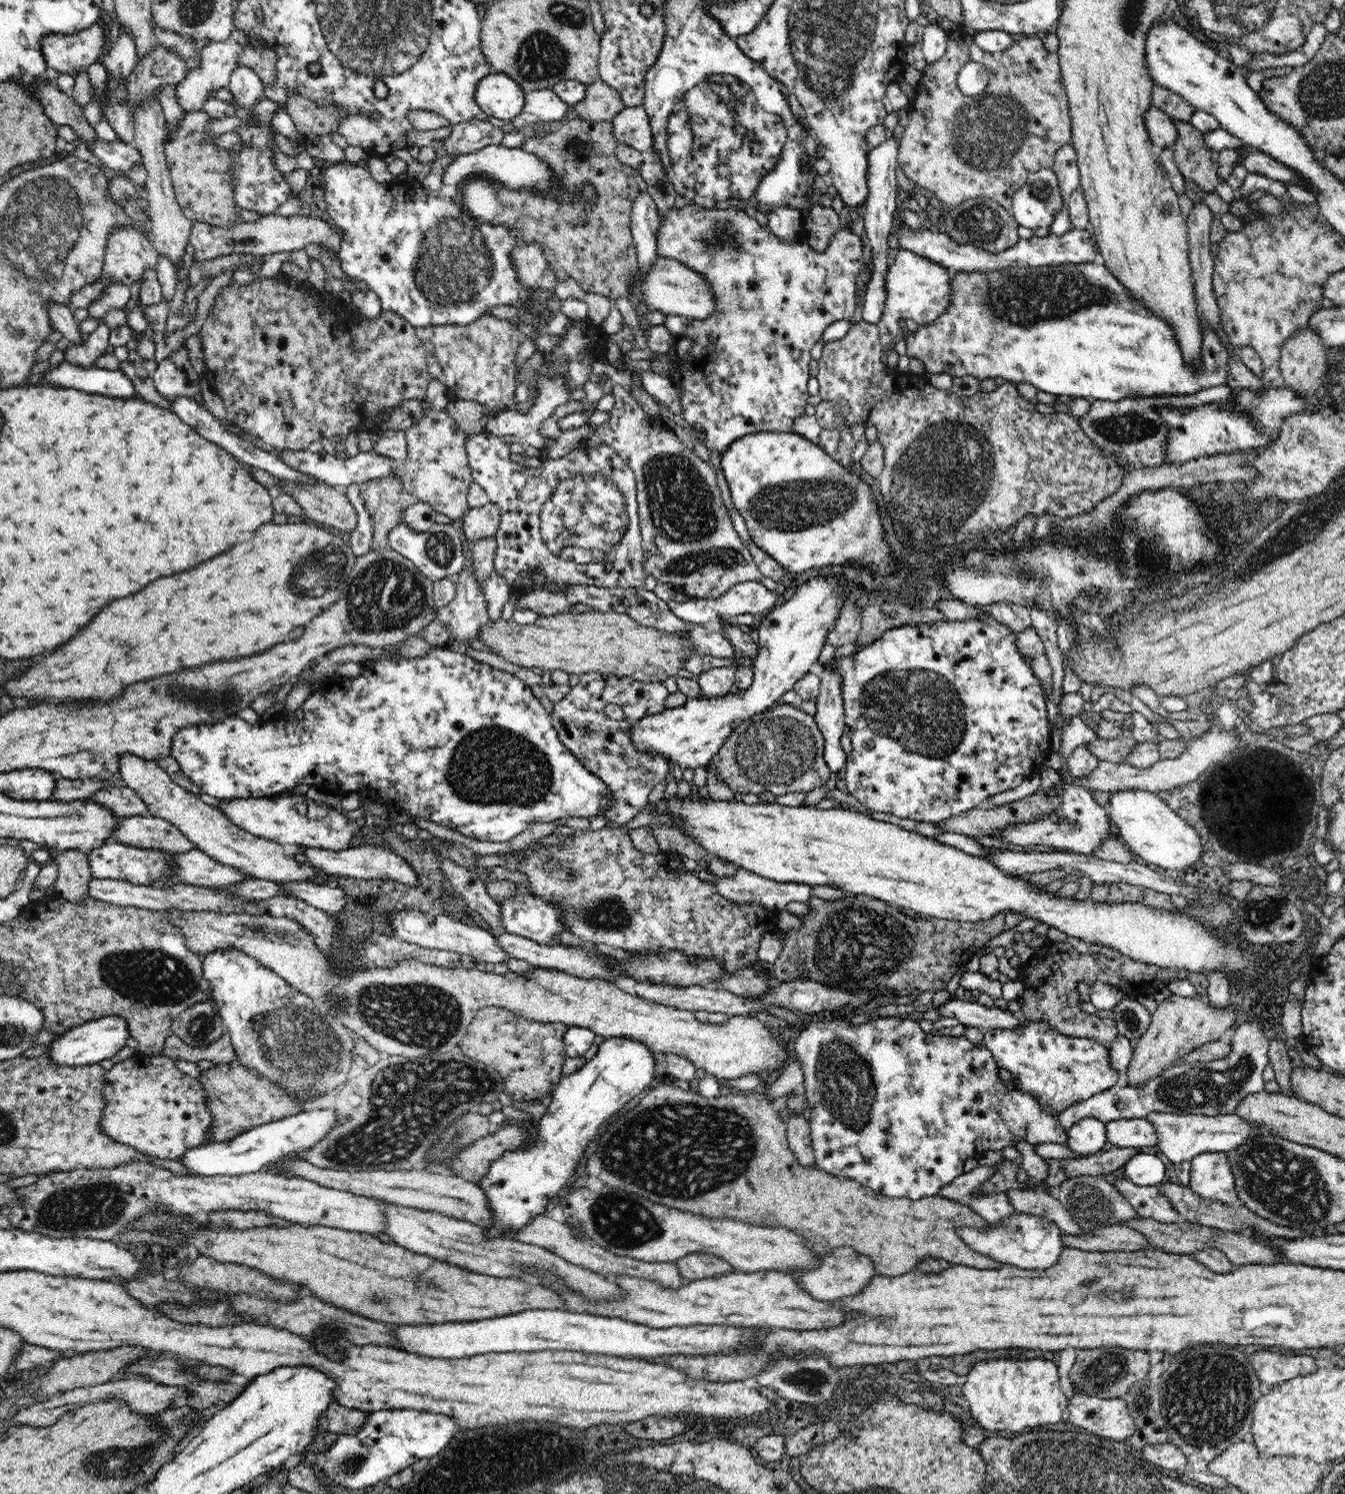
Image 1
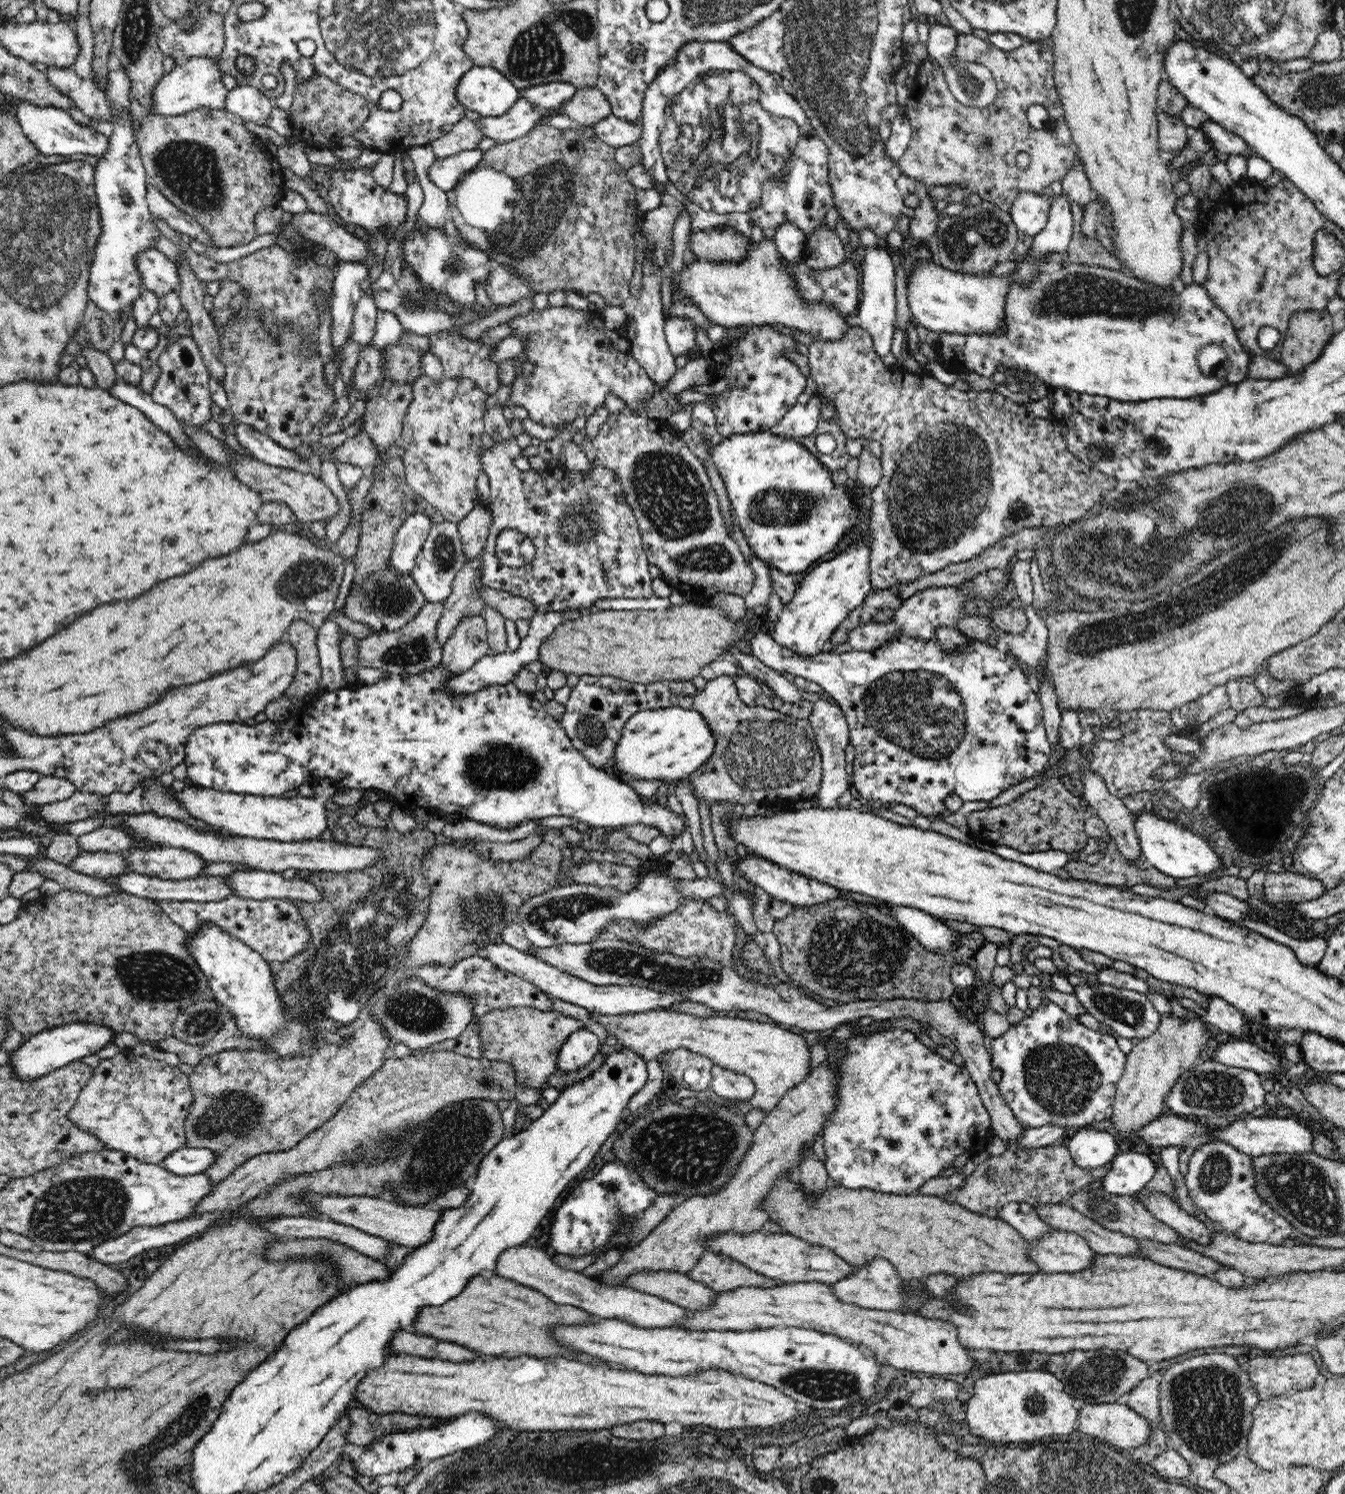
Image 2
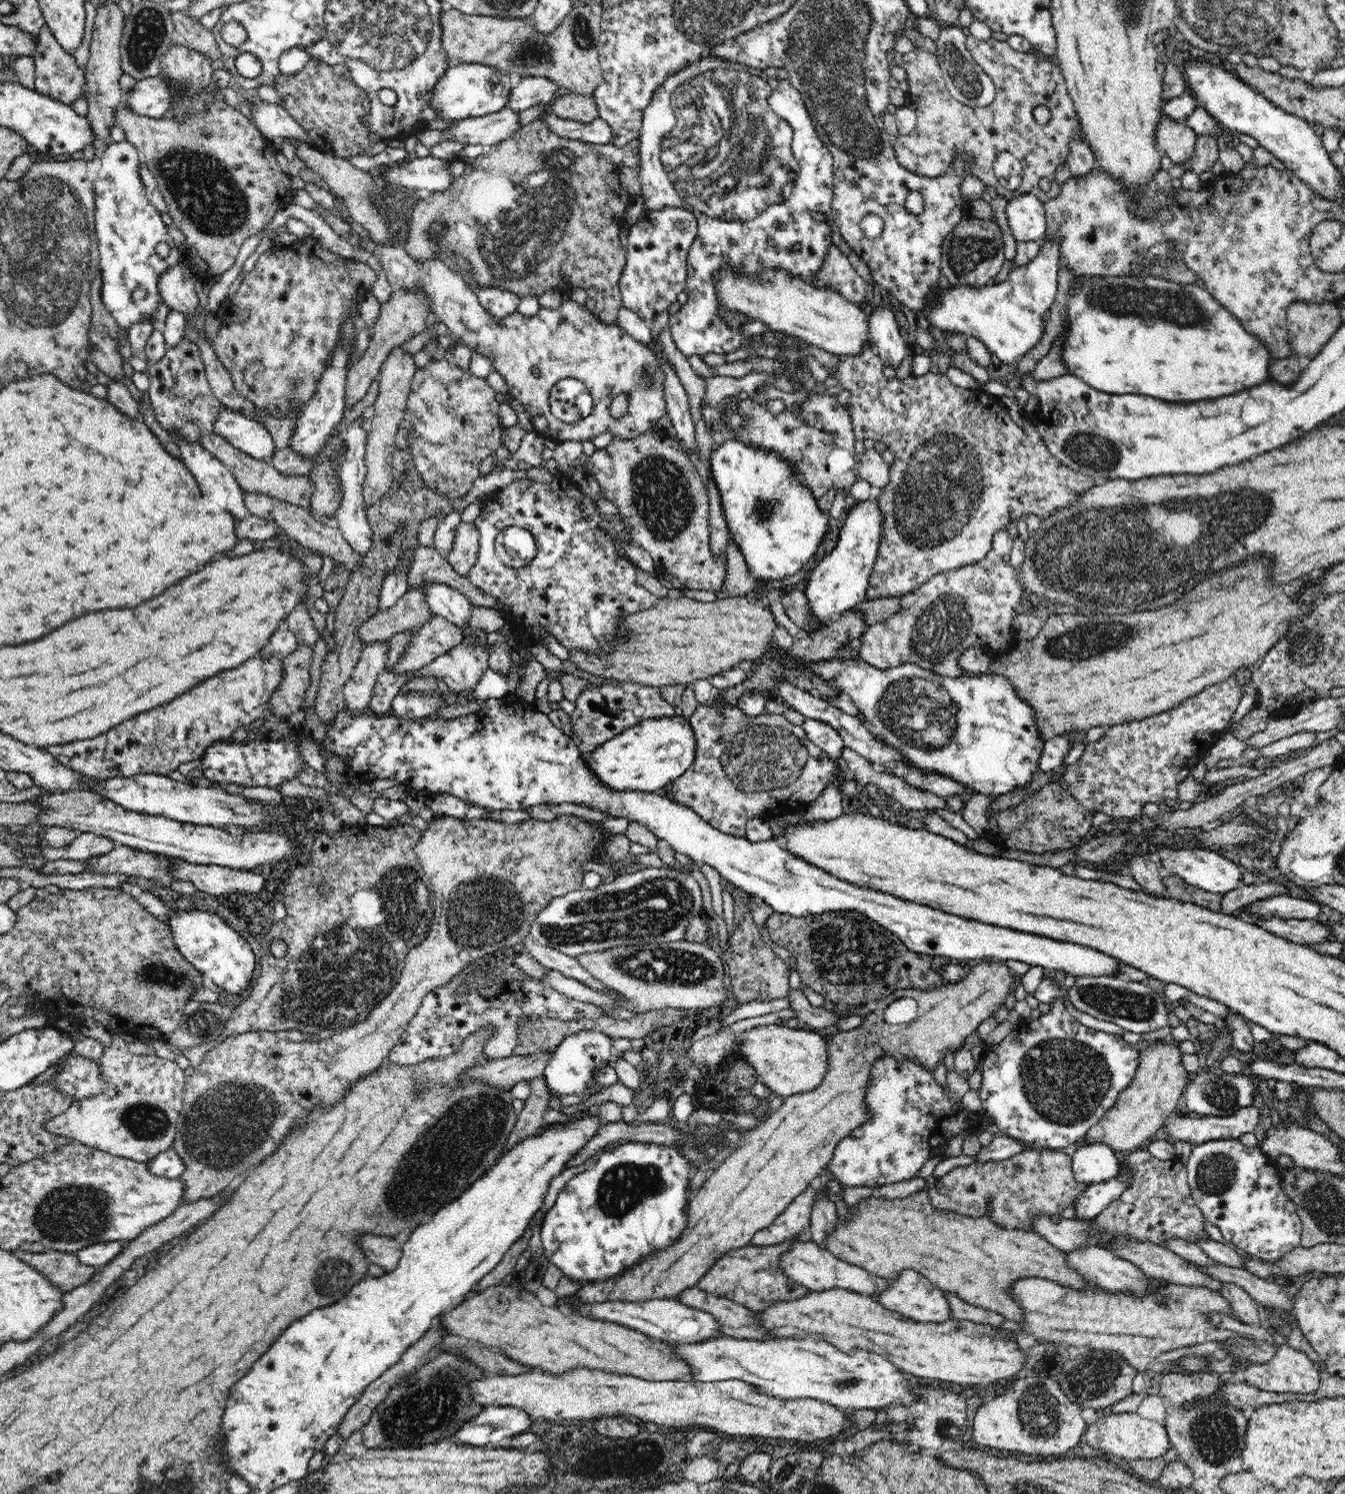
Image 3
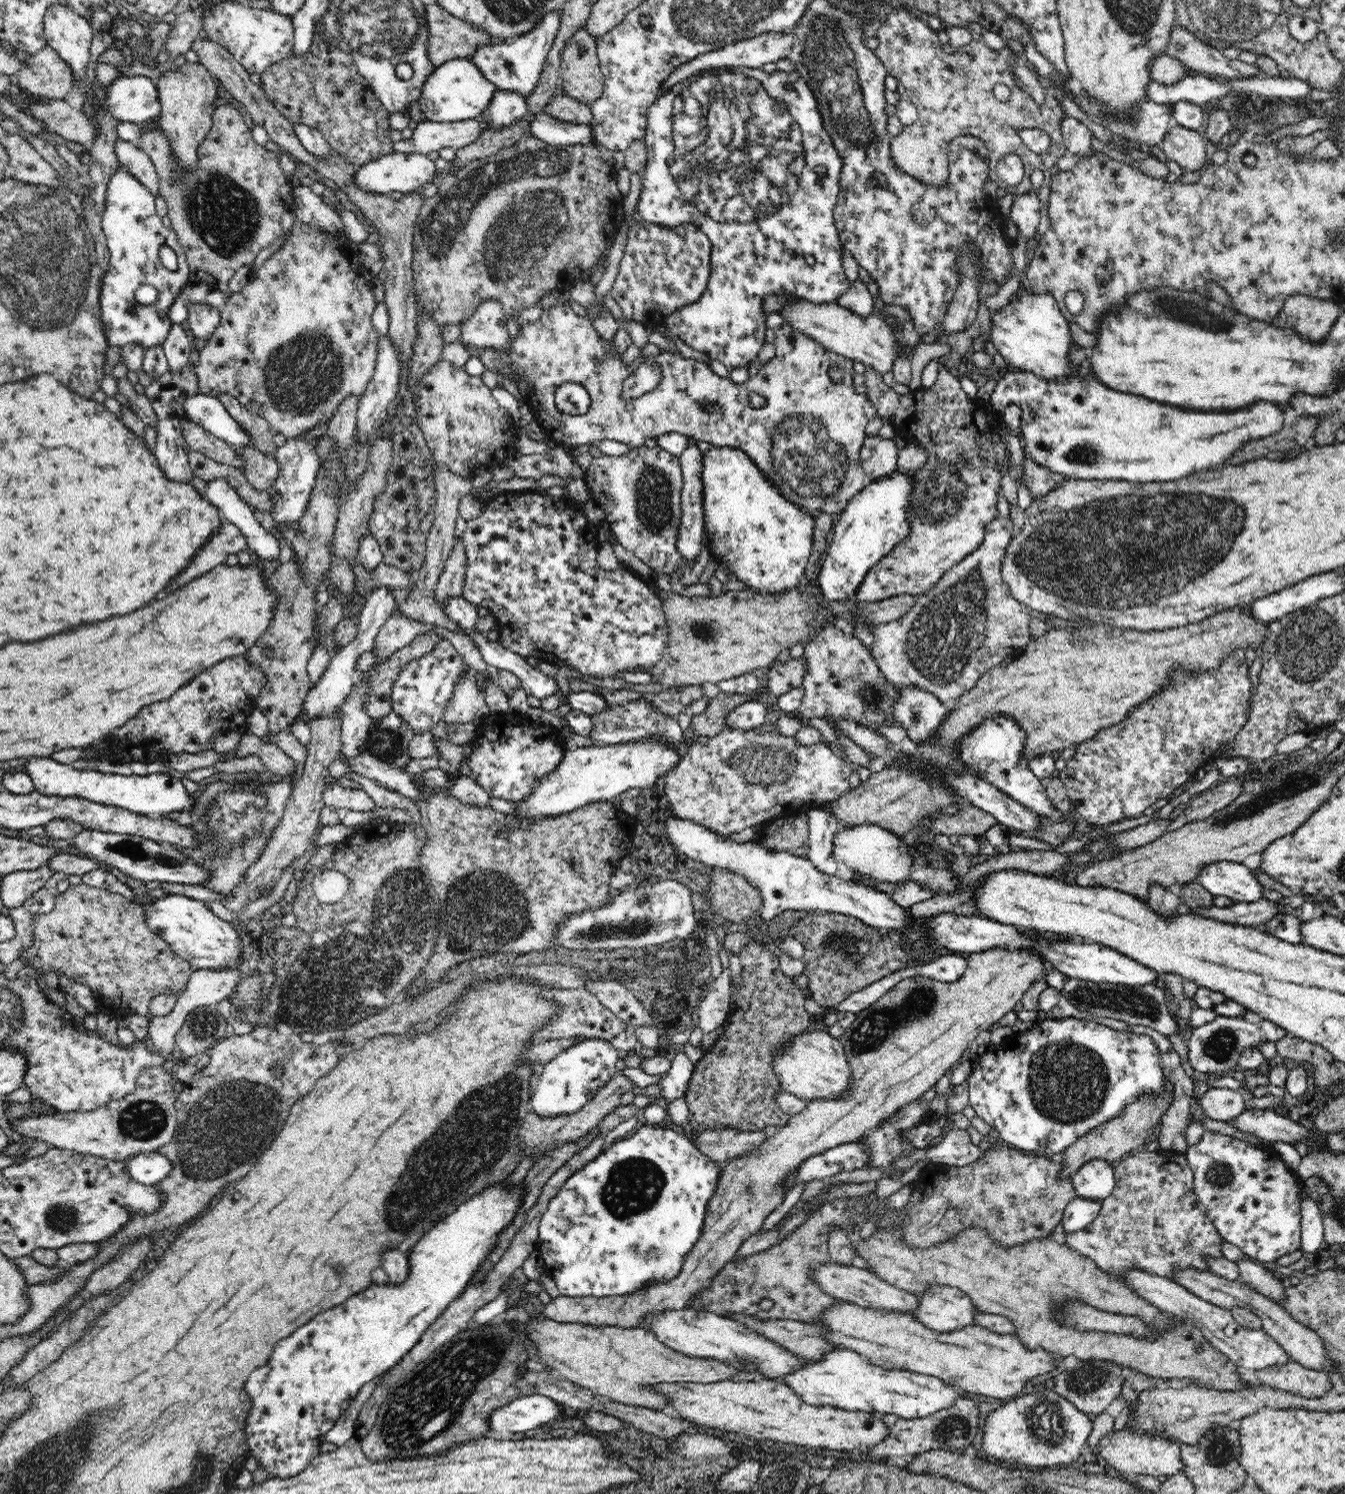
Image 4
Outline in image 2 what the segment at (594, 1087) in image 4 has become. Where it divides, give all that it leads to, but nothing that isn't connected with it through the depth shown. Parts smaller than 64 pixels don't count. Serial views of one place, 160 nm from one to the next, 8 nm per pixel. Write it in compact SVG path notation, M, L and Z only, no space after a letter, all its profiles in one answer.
M587 1028L573 1032L558 1050L556 1070L568 1074L588 1066L600 1052L600 1045L596 1034Z

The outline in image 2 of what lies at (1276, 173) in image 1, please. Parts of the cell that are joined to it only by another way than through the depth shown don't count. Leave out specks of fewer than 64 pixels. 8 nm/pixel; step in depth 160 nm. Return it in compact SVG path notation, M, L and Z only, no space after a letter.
M1210 118L1198 128L1198 131L1202 131L1212 144L1212 148L1220 150L1220 152L1226 152L1229 155L1241 154L1248 157L1254 151L1238 135L1228 132Z

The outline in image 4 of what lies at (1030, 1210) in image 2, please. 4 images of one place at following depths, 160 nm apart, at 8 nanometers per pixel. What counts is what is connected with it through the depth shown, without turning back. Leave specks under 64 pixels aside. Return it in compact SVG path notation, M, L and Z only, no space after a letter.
M1137 1150L1128 1154L1126 1157L1118 1160L1113 1164L1115 1187L1112 1194L1104 1199L1101 1203L1100 1212L1098 1216L1089 1224L1086 1228L1079 1230L1078 1232L1070 1233L1069 1235L1062 1236L1063 1241L1072 1250L1076 1250L1087 1256L1090 1260L1093 1260L1104 1272L1120 1278L1125 1277L1125 1274L1132 1269L1148 1272L1148 1274L1160 1276L1162 1278L1175 1280L1176 1269L1196 1269L1196 1271L1210 1271L1207 1267L1206 1259L1215 1259L1216 1257L1222 1257L1222 1243L1224 1242L1221 1234L1217 1228L1213 1225L1213 1222L1208 1218L1206 1207L1201 1206L1194 1191L1194 1175L1192 1169L1188 1166L1187 1158L1183 1153L1176 1153L1174 1151L1159 1150L1152 1152L1151 1150L1140 1151Z

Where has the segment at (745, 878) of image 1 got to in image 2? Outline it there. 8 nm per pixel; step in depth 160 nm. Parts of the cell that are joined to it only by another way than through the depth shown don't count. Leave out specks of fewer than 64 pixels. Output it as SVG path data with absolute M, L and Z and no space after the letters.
M658 868L656 873L647 872L642 879L630 890L618 890L614 887L598 887L588 884L568 883L563 887L556 888L553 891L538 895L533 899L527 900L519 910L516 922L520 923L525 930L525 935L530 943L534 943L539 948L556 948L556 946L564 946L564 944L590 944L597 939L608 937L607 926L617 923L620 918L632 916L634 923L645 929L659 921L662 917L677 911L677 908L685 903L688 899L703 901L712 898L712 896L729 898L726 900L727 905L731 908L732 913L740 921L745 932L754 930L752 923L752 899L748 895L736 893L735 895L728 891L728 887L721 886L722 882L716 882L714 878L706 878L706 880L686 881L683 879L674 879L667 872Z

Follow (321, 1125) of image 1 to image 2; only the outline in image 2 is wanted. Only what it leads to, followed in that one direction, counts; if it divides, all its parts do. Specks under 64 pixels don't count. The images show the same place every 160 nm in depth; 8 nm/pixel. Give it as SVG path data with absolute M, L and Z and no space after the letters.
M183 1146L168 1154L160 1164L174 1174L189 1175L204 1172L206 1166L210 1166L213 1161L212 1151Z

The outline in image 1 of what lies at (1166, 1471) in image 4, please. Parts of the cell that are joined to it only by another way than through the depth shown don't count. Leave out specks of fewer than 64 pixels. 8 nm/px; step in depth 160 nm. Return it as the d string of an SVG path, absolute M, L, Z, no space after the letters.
M1074 1386L1074 1390L1074 1397L1069 1400L1069 1405L1067 1406L1066 1419L1073 1425L1082 1428L1082 1432L1092 1433L1112 1440L1128 1440L1135 1433L1136 1424L1123 1397L1101 1399L1086 1396L1076 1386Z

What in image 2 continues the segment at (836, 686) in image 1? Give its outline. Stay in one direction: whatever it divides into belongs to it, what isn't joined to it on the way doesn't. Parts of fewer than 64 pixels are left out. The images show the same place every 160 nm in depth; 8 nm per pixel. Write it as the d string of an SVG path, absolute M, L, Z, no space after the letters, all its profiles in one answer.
M822 697L817 702L813 703L811 715L808 718L811 724L818 750L821 754L821 767L823 775L820 782L820 788L814 795L814 806L823 810L834 810L839 808L839 798L849 789L848 787L848 772L846 772L846 760L844 759L844 749L851 742L849 738L849 724L842 715L842 709L832 698Z

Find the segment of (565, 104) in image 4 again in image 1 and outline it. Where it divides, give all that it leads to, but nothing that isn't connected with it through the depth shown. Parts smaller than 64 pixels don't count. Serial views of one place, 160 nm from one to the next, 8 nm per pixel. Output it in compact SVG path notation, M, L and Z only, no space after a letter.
M602 80L587 85L582 100L574 105L578 118L592 123L611 122L623 108L620 93Z

